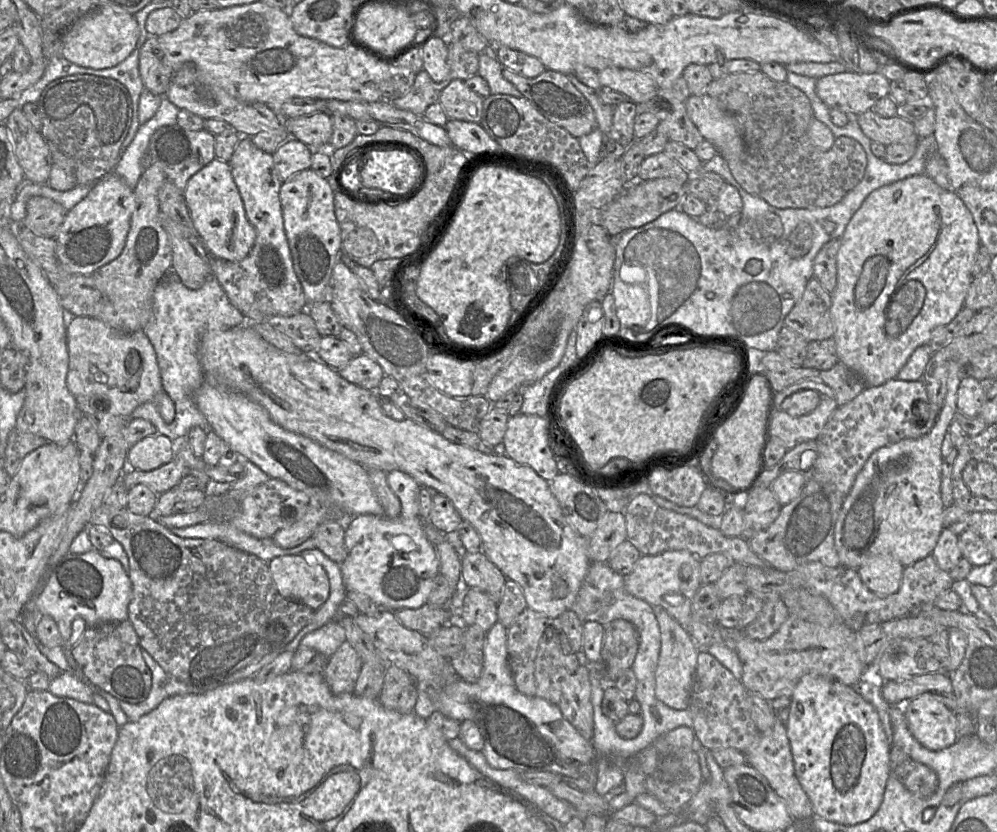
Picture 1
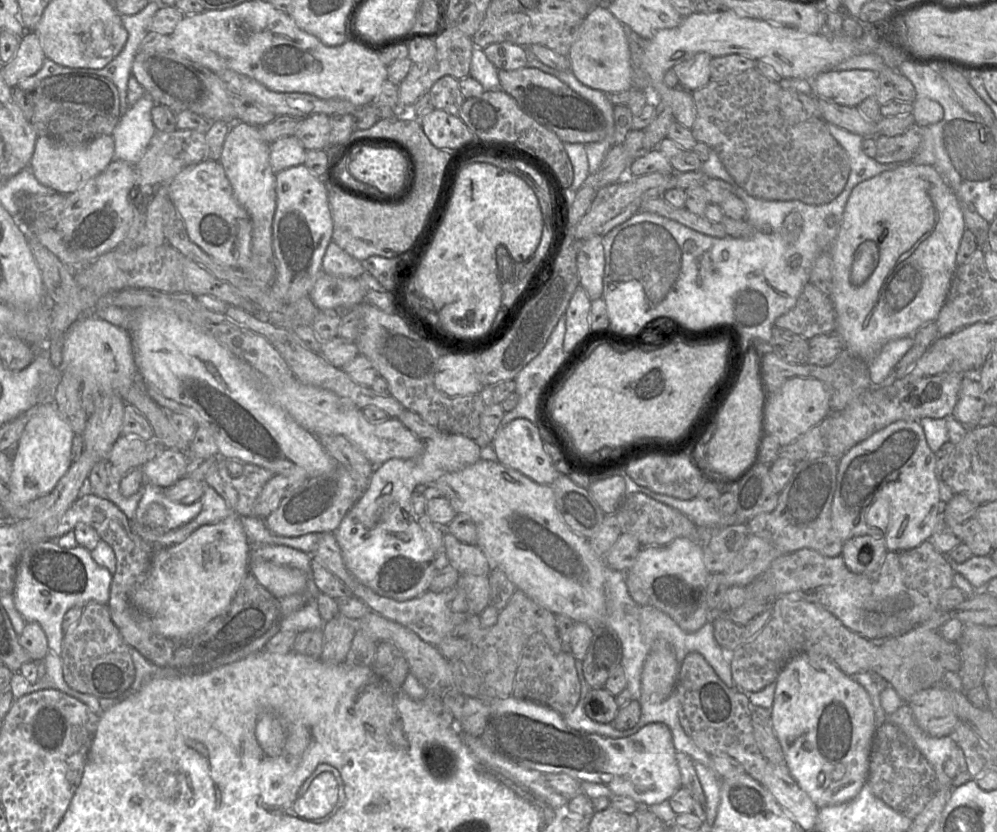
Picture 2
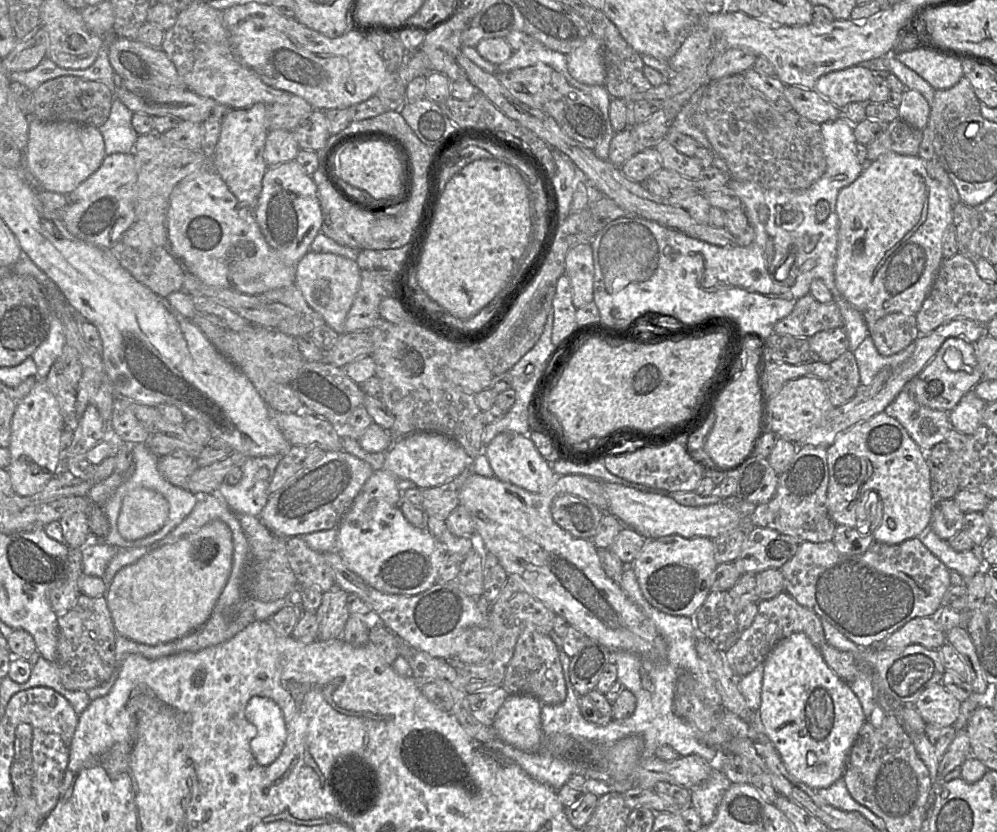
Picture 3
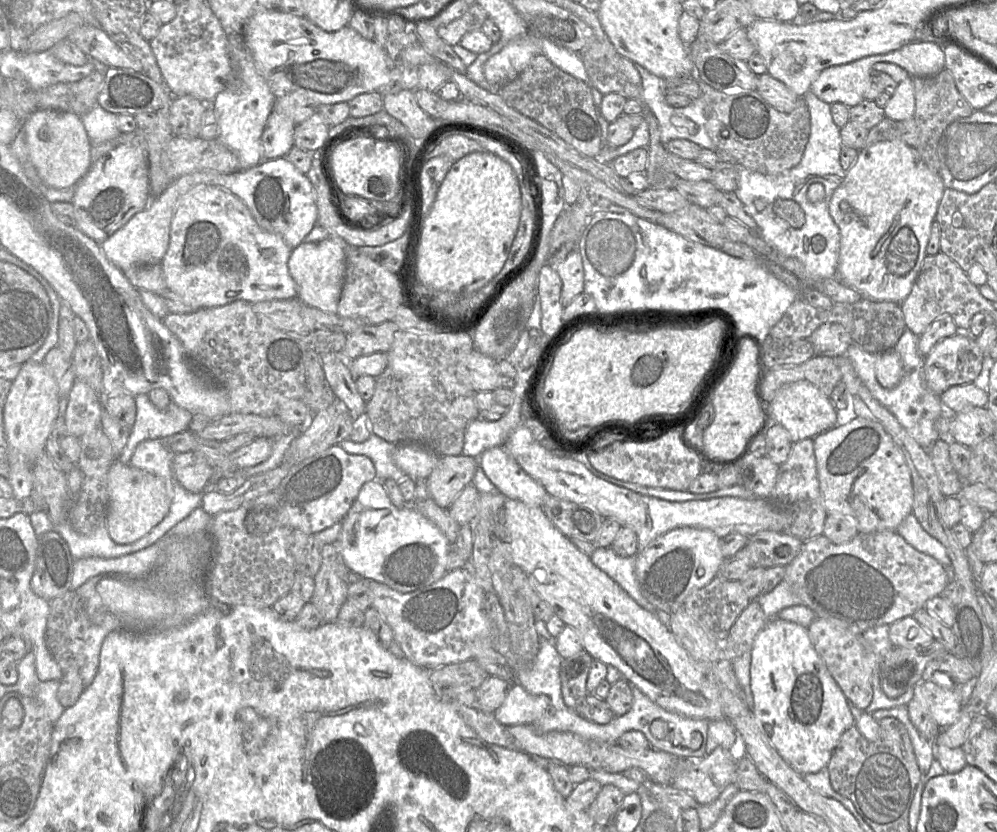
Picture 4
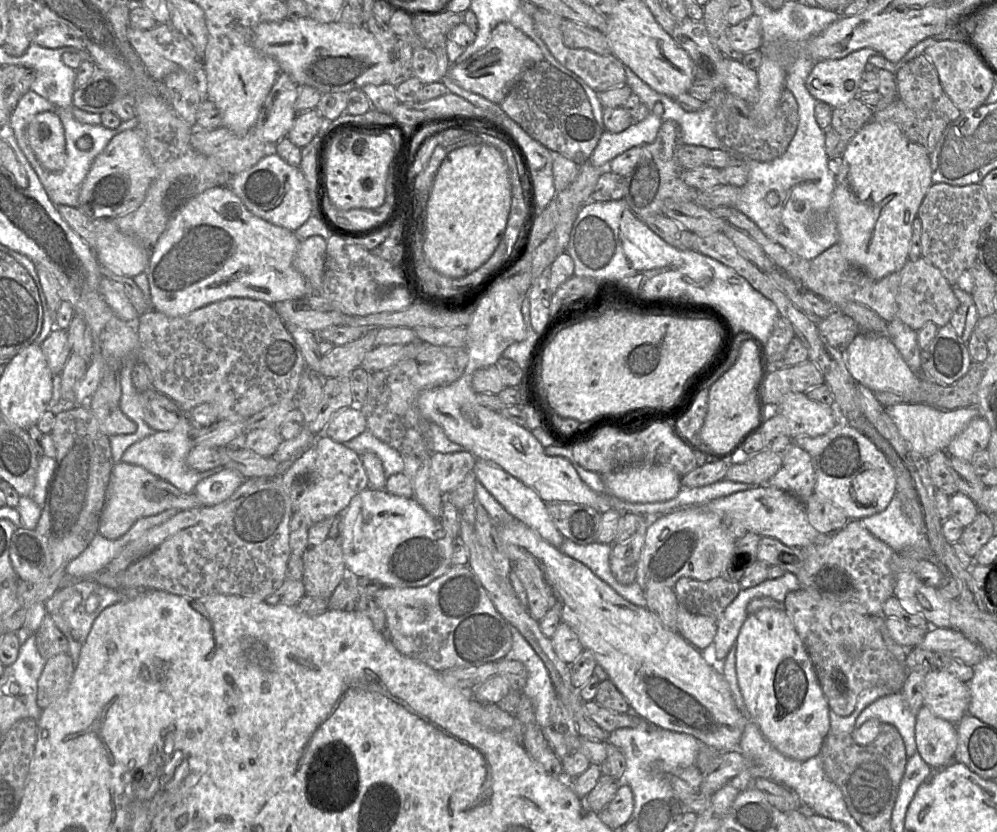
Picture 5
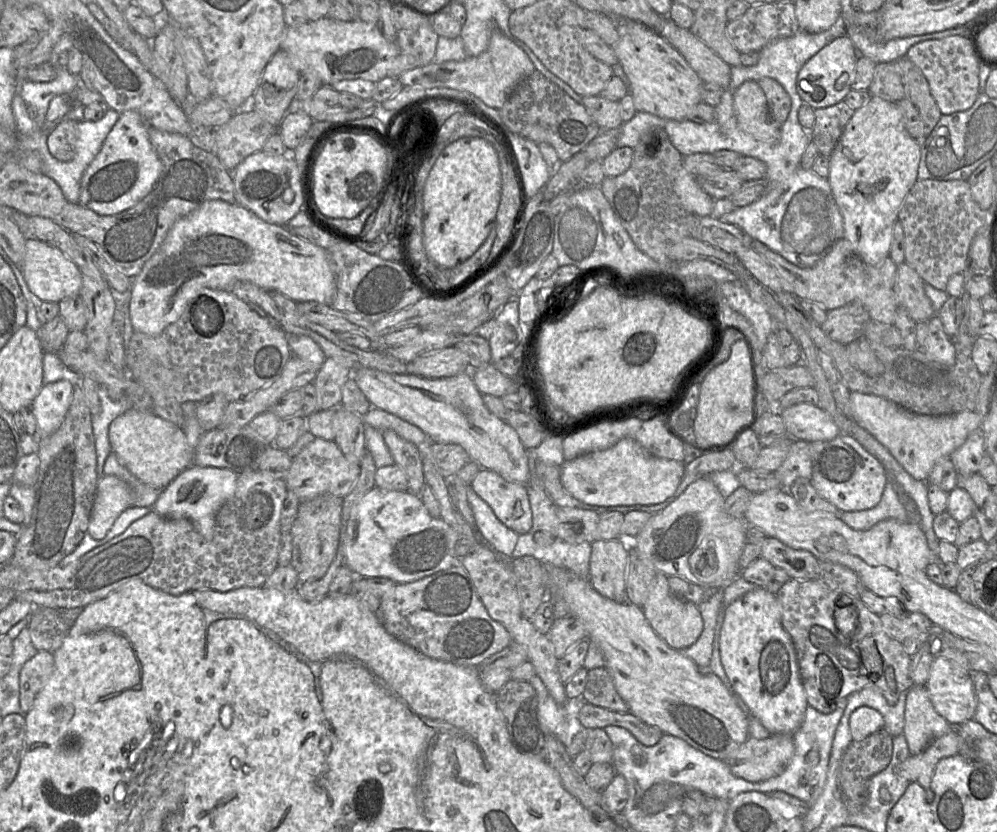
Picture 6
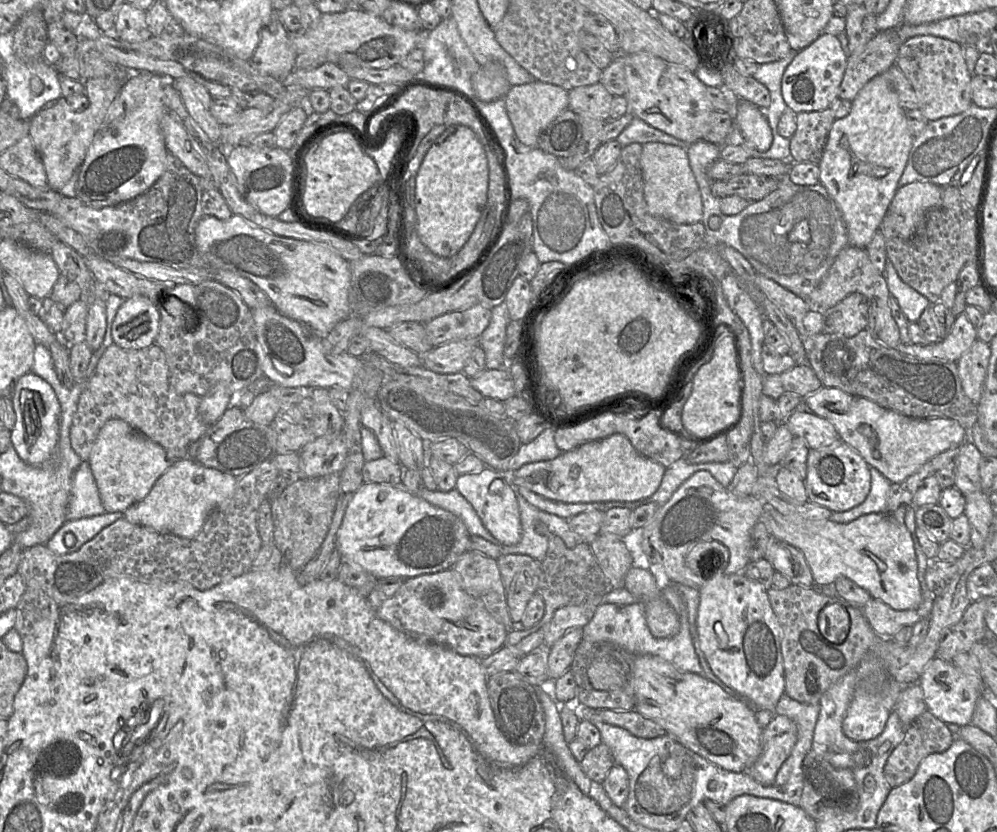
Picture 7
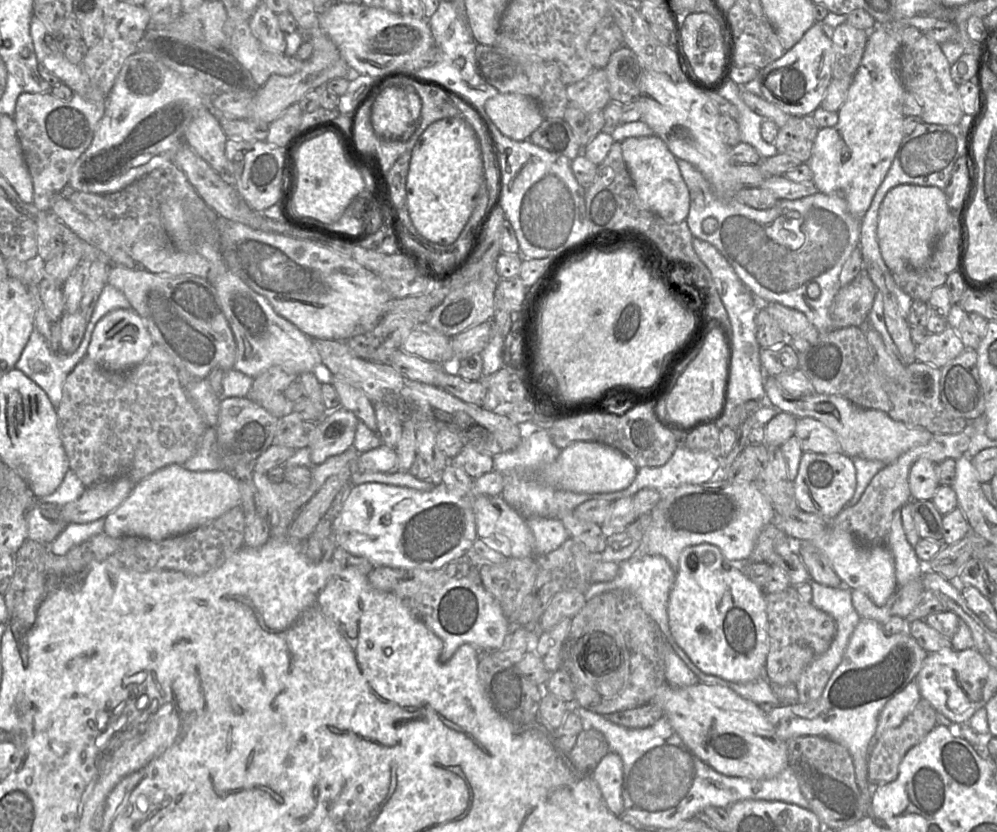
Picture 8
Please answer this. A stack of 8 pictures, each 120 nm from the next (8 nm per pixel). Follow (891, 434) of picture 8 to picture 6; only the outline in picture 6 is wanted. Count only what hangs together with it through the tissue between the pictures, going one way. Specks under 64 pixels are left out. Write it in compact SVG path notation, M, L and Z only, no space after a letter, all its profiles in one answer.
M850 392L849 417L872 434L914 479L927 481L933 466L959 448L973 432L980 429L976 411L962 411L942 416L912 413L882 397Z

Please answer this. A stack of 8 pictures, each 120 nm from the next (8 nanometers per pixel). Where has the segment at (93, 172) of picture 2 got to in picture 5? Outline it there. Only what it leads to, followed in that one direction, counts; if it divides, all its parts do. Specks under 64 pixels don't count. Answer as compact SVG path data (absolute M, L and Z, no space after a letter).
M37 113L28 125L28 142L34 156L45 169L58 172L64 168L66 139L57 113Z

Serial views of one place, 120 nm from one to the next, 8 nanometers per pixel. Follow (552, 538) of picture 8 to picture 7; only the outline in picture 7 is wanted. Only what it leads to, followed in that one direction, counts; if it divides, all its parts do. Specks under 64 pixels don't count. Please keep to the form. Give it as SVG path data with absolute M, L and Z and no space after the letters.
M518 491L517 499L521 516L522 537L516 545L501 546L502 555L523 554L541 562L546 556L550 533L560 537L567 548L573 548L583 542L570 527L568 520L536 508Z

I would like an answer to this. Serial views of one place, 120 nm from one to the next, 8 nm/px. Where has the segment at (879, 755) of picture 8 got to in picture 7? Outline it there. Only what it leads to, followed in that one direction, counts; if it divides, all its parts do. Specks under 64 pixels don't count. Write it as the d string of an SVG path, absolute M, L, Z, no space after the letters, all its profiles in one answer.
M929 710L922 713L905 730L905 737L888 757L884 775L891 787L900 786L913 778L924 758L933 753L946 751L956 739L946 723L934 716Z

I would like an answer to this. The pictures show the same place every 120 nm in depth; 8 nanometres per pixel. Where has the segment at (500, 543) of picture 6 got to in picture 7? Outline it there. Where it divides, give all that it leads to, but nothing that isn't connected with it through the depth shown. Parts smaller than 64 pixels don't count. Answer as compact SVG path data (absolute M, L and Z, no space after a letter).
M423 487L416 495L430 504L456 515L465 524L470 535L479 536L493 544L501 545L484 527L471 504L456 489L442 492Z

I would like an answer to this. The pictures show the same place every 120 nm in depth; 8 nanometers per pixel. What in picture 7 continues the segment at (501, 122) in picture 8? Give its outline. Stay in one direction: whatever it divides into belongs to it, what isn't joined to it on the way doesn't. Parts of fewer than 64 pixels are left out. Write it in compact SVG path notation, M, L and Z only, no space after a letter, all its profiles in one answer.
M534 81L512 86L503 98L505 108L518 140L529 147L538 147L541 131L569 107L568 92L561 87Z

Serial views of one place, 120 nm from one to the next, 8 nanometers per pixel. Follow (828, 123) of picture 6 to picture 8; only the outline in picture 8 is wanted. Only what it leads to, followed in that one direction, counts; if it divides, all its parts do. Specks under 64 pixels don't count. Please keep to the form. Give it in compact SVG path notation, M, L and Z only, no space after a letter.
M812 115L791 116L779 129L773 144L779 153L786 153L798 158L801 163L807 163L819 129Z

